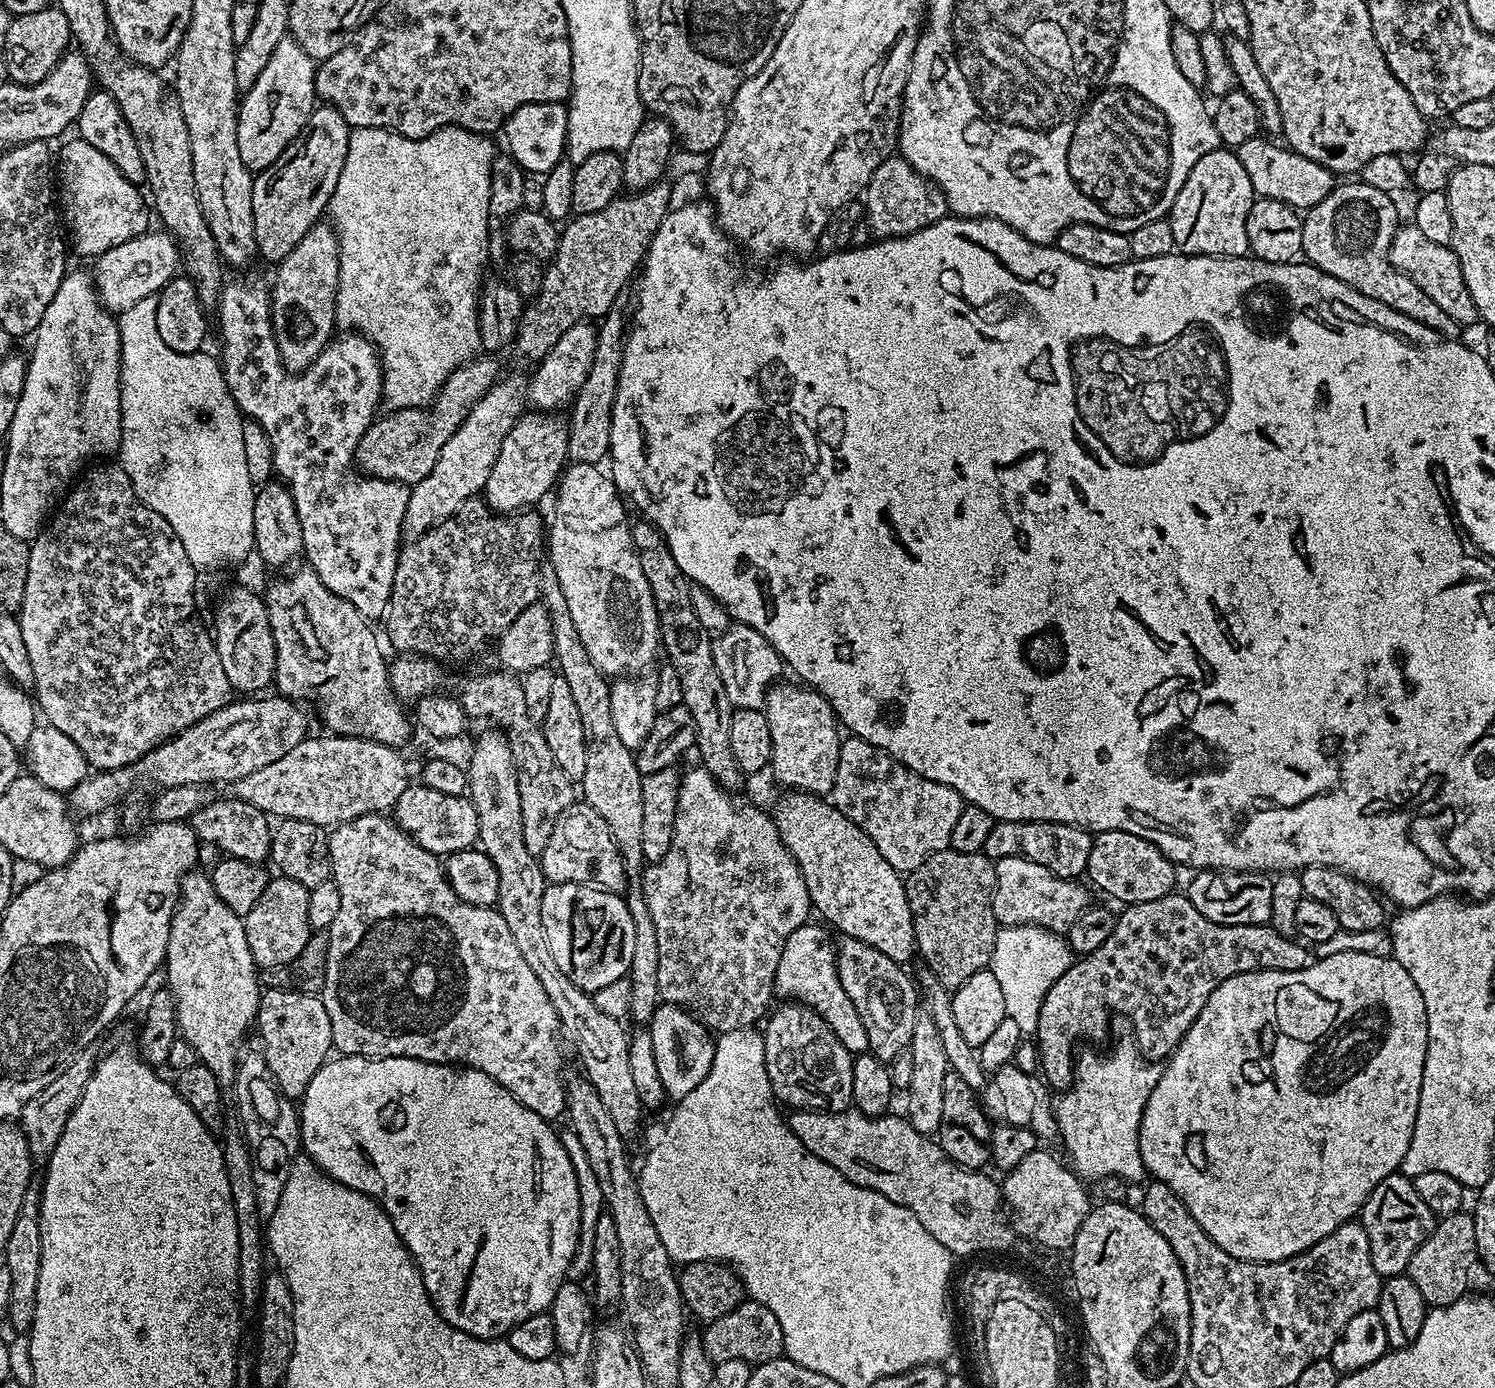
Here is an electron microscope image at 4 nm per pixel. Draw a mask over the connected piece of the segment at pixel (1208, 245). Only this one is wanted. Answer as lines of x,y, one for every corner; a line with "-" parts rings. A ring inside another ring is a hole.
1216,146
1188,168
1186,182
1178,190
1166,219
1172,223
1176,248
1186,256
1231,258
1248,252
1246,218
1254,193
1250,177
1235,151

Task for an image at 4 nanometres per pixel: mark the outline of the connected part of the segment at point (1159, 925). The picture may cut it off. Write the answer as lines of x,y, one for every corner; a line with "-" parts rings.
1173,894
1154,898
1154,902
1129,904
1116,917
1110,938
1088,956
1081,956
1050,986
1046,998
1042,998
1038,1010
1038,1022
1034,1033
1038,1045
1038,1068
1043,1079
1053,1089
1064,1090
1072,1083
1074,1075
1075,1040
1100,1040
1108,1032
1108,1008
1132,1019
1131,1035
1140,1055
1149,1062
1164,1062
1180,1045
1186,1030
1202,1014
1202,1006
1226,982
1226,978
1246,974
1278,970
1293,972
1306,970
1314,962
1311,951
1299,939
1278,934
1271,923
1267,924
1219,924
1202,918
1188,901
1187,895

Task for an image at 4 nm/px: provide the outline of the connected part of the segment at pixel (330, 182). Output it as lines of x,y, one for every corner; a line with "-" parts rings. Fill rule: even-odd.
317,106
310,114
308,127
292,145
270,167
255,173
252,182
254,238
261,257
273,262
284,260
306,238
308,231
321,223
334,186
338,186
338,174
342,174
346,162
349,131
346,118
336,108

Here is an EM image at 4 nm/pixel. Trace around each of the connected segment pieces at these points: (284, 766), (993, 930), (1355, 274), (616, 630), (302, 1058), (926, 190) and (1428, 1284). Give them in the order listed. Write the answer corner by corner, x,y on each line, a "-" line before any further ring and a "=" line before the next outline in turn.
315,734
309,735
304,738
302,742
294,746
293,750
283,758
278,758
277,762
272,762
269,766
262,767
261,770
256,770
253,774
248,774
245,778
242,778
233,783
234,788
233,795
242,801
246,801
250,805
254,805
256,809
262,810
265,815
269,817
281,820
298,820
298,821
310,821
314,822
323,828
333,828
340,824
345,824
348,821
353,821
354,818
384,814
391,811
398,800
402,796
404,790
410,787
410,779
408,780
408,770
406,768
406,762
401,755
403,753
399,749
388,747
382,743
374,743
373,740
360,740
356,737
337,736
335,734
323,734
324,736
315,736
=
935,852
922,866
907,873
904,889
916,935
915,951
944,988
961,988
966,978
991,965
998,931
992,909
996,865
983,852
=
1361,182
1337,183
1322,202
1303,213
1300,247
1303,259
1326,274
1346,282
1346,286
1366,294
1366,298
1374,298
1398,310
1398,314
1406,314
1406,318
1414,318
1414,322
1430,326
1430,330
1440,332
1443,336
1459,337
1461,325
1456,324
1446,310
1430,302
1420,287
1388,260
1388,251
1398,227
1395,202
1391,195
=
571,463
568,467
565,467
559,481
558,487
555,489
554,497
556,496
556,505
552,508
552,520
550,516
550,523
546,528
546,556
547,559
554,566
554,574
558,574
558,582
562,586
562,594
566,594
566,606
570,606
570,618
574,618
574,626
578,630
578,638
582,642
582,646
586,646
586,654
590,654
590,660
594,662
594,666
598,666
598,670
603,672
605,676
609,678
636,678
641,674
647,673
649,671
648,667
652,664
652,659
655,658
656,652
661,651
662,645
660,642
660,623
658,622
658,614
656,613
656,603
654,602
654,598
652,597
652,591
650,590
650,586
646,582
646,574
642,574
642,566
638,562
638,554
636,553
636,548
632,544
632,530
630,527
630,519
628,520
628,516
624,513
624,504
620,499
622,499
621,493
618,491
615,482
612,480
611,475
607,471
599,472
601,469
594,464
573,464
=
272,988
269,992
267,989
261,995
258,1028
260,1024
260,1036
264,1039
262,1051
276,1087
285,1097
300,1098
303,1097
306,1086
310,1086
310,1078
318,1074
318,1070
329,1059
333,1051
330,1014
326,1014
326,1006
321,1002
319,995
284,988
=
893,154
875,168
874,174
868,177
862,194
865,210
865,220
870,226
871,233
878,238
893,236
909,236
911,232
933,224
935,220
945,215
946,205
944,195
932,181
927,180
904,157
=
1468,1210
1439,1217
1426,1242
1422,1242
1422,1246
1418,1246
1410,1258
1406,1274
1410,1282
1418,1286
1424,1303
1432,1308
1441,1308
1469,1295
1468,1283
1472,1280
1472,1267
1478,1264
1475,1221
1475,1215

